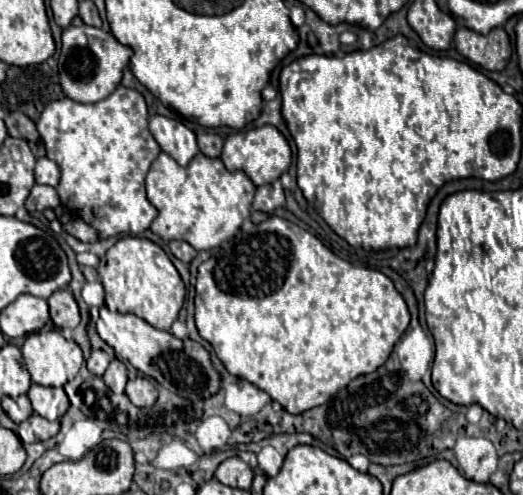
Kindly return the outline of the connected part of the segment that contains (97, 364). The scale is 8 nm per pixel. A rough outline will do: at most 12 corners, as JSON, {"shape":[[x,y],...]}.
{"shape":[[93,350],[87,360],[91,374],[103,376],[111,356]]}

